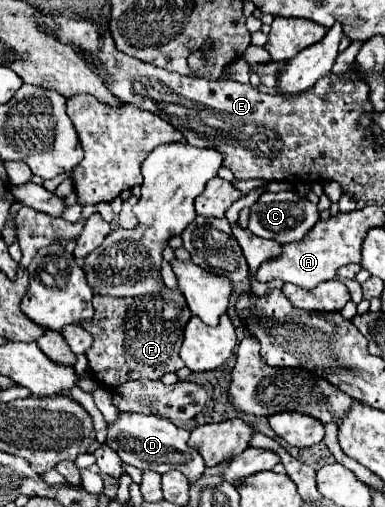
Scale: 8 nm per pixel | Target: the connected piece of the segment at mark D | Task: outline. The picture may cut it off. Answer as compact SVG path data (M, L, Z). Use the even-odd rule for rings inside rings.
M123 412L115 424L109 424L107 444L119 454L119 458L125 464L135 466L139 470L153 470L153 472L165 474L175 468L183 472L189 482L195 482L205 470L205 462L201 460L201 454L195 448L189 448L189 432L183 428L177 428L173 422L161 416ZM173 448L187 448L187 450L181 452Z

